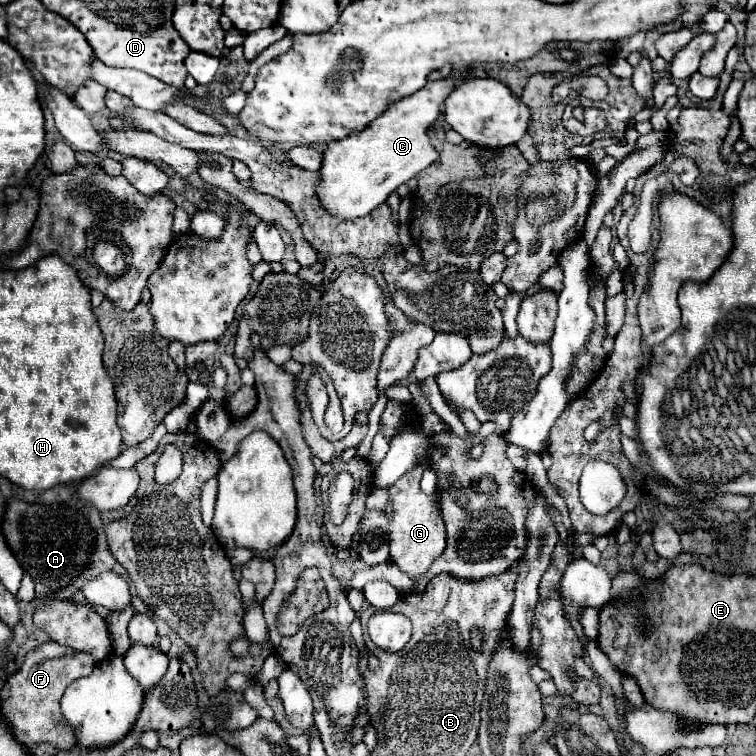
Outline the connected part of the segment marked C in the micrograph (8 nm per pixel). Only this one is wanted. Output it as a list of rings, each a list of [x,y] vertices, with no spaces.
[[[465,78],[427,82],[409,98],[393,102],[361,132],[351,132],[351,136],[343,140],[329,142],[319,170],[321,182],[317,182],[321,206],[339,220],[363,218],[377,206],[385,204],[389,194],[395,192],[399,184],[405,184],[421,170],[431,166],[439,158],[439,152],[431,146],[427,130],[441,114],[445,98],[461,82],[465,82]]]

